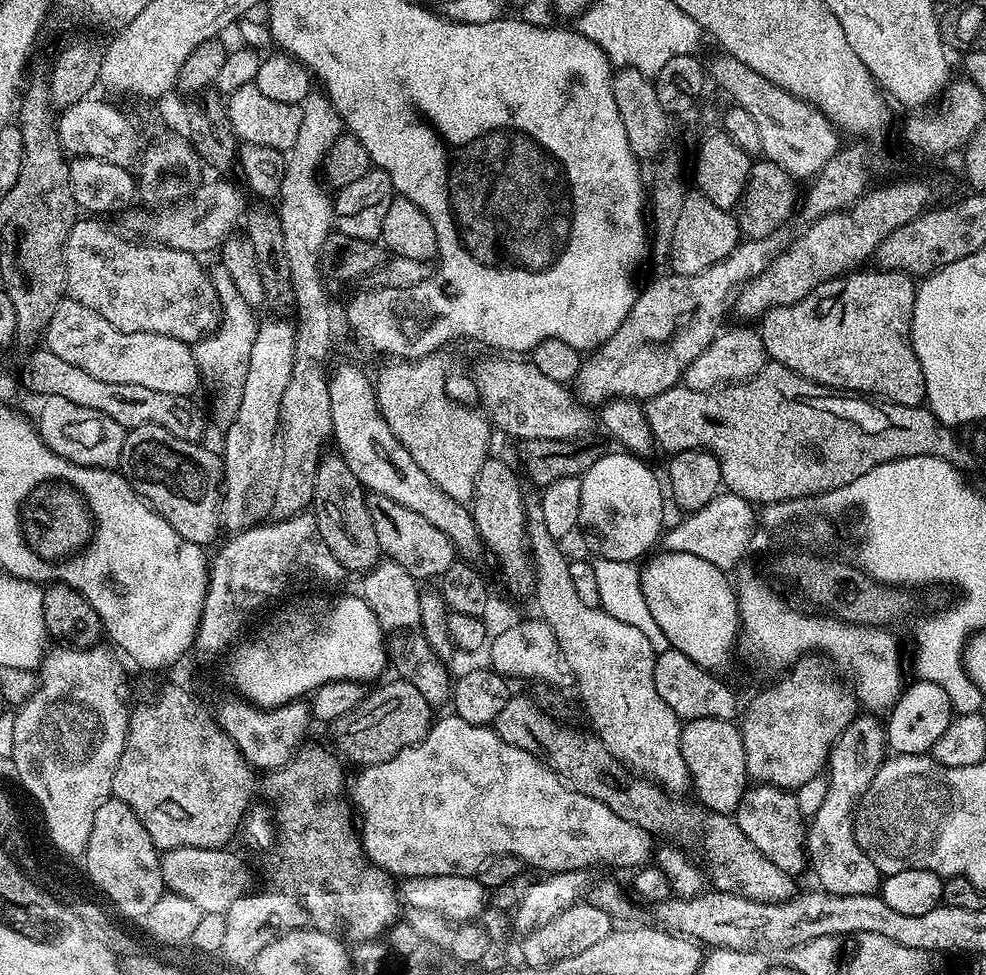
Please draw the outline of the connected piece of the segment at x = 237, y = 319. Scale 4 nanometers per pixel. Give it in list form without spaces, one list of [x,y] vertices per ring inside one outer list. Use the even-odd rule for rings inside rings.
[[[219,262],[213,264],[208,282],[214,286],[220,304],[220,327],[206,339],[200,340],[193,347],[193,352],[203,385],[214,394],[214,418],[220,426],[226,426],[236,415],[241,402],[242,386],[245,385],[246,372],[249,370],[250,351],[259,332],[260,322],[256,320],[255,307],[239,293],[226,266]]]

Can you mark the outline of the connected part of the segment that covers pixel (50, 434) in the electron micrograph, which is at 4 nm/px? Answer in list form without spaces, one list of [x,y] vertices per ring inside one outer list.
[[[46,396],[39,403],[38,431],[50,451],[66,458],[71,464],[81,464],[87,468],[112,470],[119,465],[126,430],[114,422],[114,418],[106,418],[106,414],[98,414],[98,410],[90,410],[86,406],[77,406],[67,398]]]

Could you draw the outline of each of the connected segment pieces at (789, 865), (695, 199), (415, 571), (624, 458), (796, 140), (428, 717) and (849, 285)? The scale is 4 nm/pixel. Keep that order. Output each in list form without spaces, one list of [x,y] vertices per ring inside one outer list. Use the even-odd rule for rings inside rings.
[[[757,783],[749,787],[738,802],[734,813],[736,825],[766,854],[766,859],[774,862],[778,870],[799,877],[799,872],[809,867],[806,851],[806,817],[798,808],[795,791],[786,788],[775,788],[773,784]]]
[[[689,194],[686,202],[682,202],[678,223],[674,225],[674,234],[668,247],[667,259],[672,260],[671,271],[678,276],[698,274],[712,264],[725,260],[741,240],[740,226],[729,209],[714,206],[714,202],[705,196]]]
[[[368,492],[366,499],[366,510],[370,512],[370,522],[374,524],[374,531],[378,534],[378,546],[381,553],[387,559],[394,561],[402,570],[406,570],[418,582],[425,582],[431,578],[439,576],[450,567],[457,559],[456,548],[442,534],[442,530],[437,530],[431,522],[426,522],[414,510],[406,510],[406,506],[386,498],[386,494]]]
[[[623,450],[615,451],[605,451],[604,455],[598,458],[598,462],[594,462],[594,466],[590,466],[590,470],[586,470],[580,477],[582,506],[579,527],[582,532],[584,528],[584,540],[593,552],[593,557],[610,564],[630,564],[647,557],[657,547],[655,544],[658,544],[662,536],[661,505],[666,492],[662,487],[661,477],[659,480],[644,465],[647,463],[641,457]]]
[[[719,54],[706,68],[707,75],[729,96],[731,103],[737,108],[746,110],[754,118],[761,139],[760,152],[763,159],[782,166],[794,178],[800,176],[815,177],[817,172],[834,158],[841,147],[841,137],[837,129],[811,104],[799,100],[794,94],[774,86],[762,74],[754,74],[746,62],[738,62],[738,58],[727,54]]]
[[[392,678],[389,684],[384,684],[373,692],[371,689],[363,702],[350,710],[350,714],[334,721],[334,748],[345,761],[353,760],[359,766],[381,764],[424,739],[433,723],[434,709],[426,702],[426,698],[422,698],[422,694],[418,694],[418,689],[410,686],[410,682]]]
[[[853,270],[836,276],[810,290],[806,298],[765,312],[758,324],[762,346],[768,352],[769,361],[786,366],[791,372],[797,372],[815,384],[843,390],[848,394],[867,394],[889,404],[921,407],[925,403],[926,382],[912,345],[917,281],[903,270],[864,271]]]

